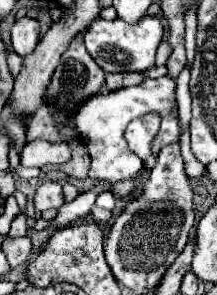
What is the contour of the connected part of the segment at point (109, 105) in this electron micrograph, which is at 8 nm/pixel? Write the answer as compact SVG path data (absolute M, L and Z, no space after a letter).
M159 77L159 79L145 79L141 85L135 87L125 87L119 91L111 93L99 93L91 97L85 105L77 109L75 115L69 117L69 125L77 129L79 137L87 143L87 149L91 157L88 176L93 179L107 179L111 183L123 181L123 179L133 179L139 175L143 163L141 159L129 151L123 131L127 125L143 117L147 113L157 113L161 117L161 135L171 137L171 143L179 143L181 139L181 125L179 125L179 115L177 115L177 101L175 101L175 79L171 77Z

